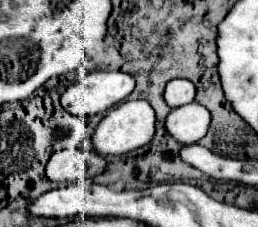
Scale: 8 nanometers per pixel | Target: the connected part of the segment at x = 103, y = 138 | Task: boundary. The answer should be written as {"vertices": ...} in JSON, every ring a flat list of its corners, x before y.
{"vertices":[[122,101,106,113,106,117,98,123,96,131,90,135,90,141,98,155,122,155,146,145,152,139,154,123,156,115,148,101]]}

